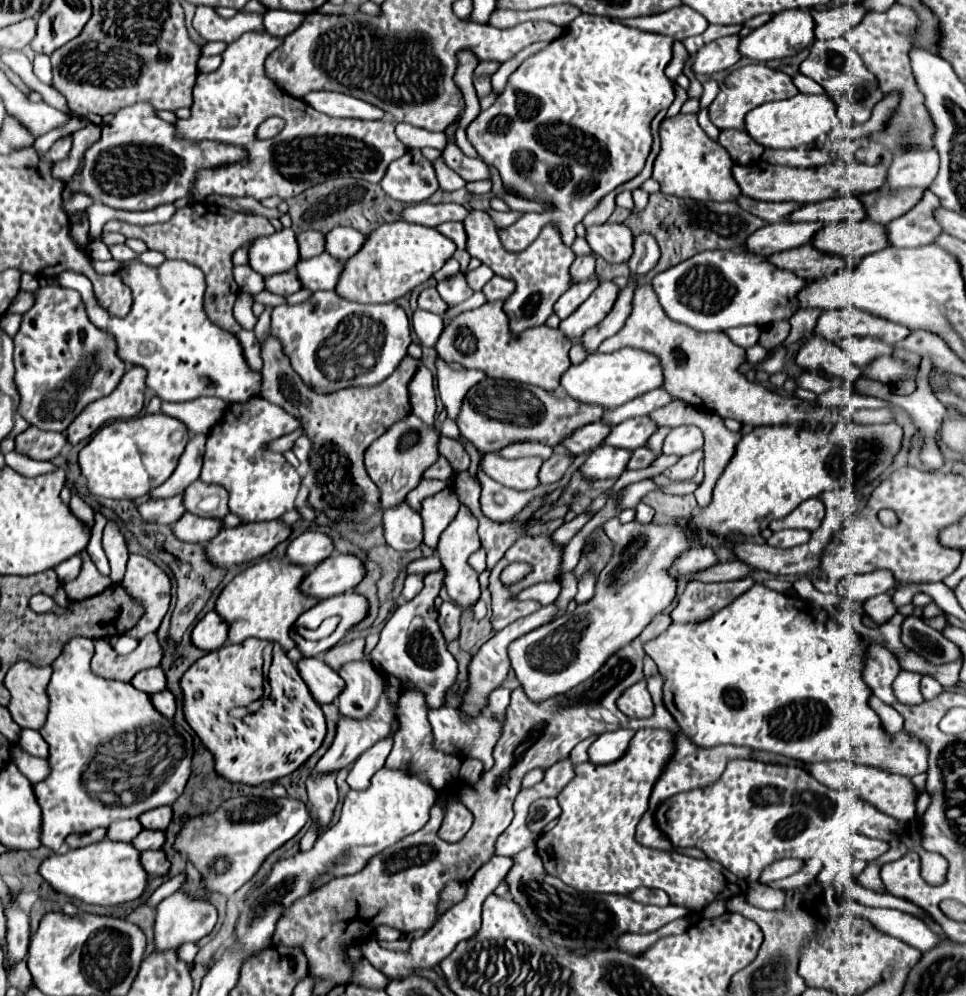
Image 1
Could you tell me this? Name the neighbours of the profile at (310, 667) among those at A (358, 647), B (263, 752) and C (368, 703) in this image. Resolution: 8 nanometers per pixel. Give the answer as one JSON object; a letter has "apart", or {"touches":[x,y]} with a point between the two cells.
{"A":{"touches":[327,664]},"B":{"touches":[306,685]},"C":{"touches":[343,686]}}

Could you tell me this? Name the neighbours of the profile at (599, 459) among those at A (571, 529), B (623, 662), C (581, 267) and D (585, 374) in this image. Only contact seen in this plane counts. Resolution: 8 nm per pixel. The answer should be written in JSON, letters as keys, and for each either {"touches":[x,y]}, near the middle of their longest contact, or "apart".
{"A":"apart","B":"apart","C":"apart","D":"apart"}

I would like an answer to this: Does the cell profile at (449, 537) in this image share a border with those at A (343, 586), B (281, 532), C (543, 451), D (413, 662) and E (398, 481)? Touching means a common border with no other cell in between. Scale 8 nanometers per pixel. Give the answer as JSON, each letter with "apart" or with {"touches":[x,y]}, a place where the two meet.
{"A":"apart","B":"apart","C":"apart","D":{"touches":[445,575]},"E":"apart"}

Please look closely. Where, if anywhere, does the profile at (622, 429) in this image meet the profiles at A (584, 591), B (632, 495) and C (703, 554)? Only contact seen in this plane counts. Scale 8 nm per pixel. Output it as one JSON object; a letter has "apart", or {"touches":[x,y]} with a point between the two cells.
{"A":"apart","B":"apart","C":"apart"}

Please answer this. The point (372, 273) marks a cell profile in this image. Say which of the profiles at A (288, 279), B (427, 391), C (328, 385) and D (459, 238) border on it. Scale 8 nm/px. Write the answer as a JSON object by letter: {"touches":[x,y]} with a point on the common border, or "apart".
{"A":"apart","B":"apart","C":{"touches":[359,302]},"D":{"touches":[446,237]}}

